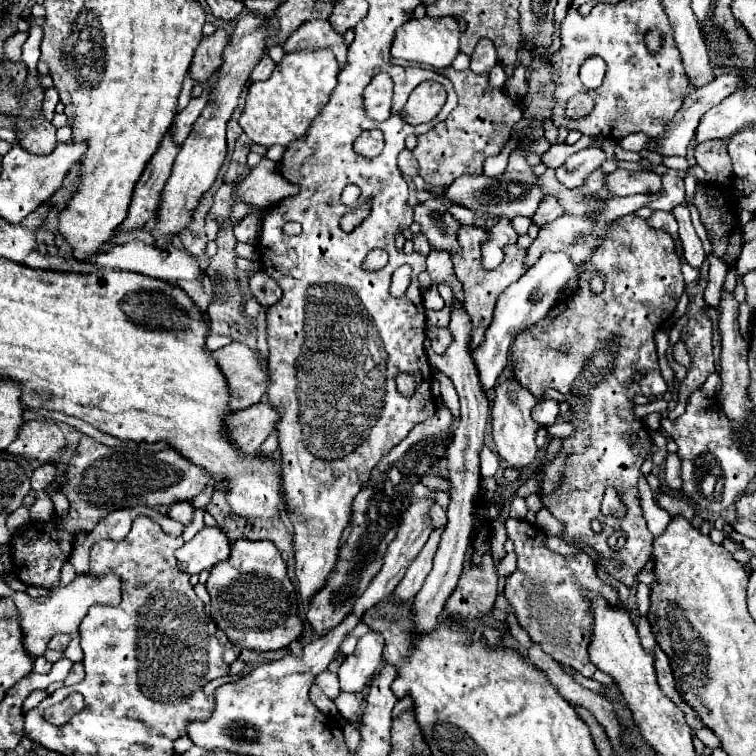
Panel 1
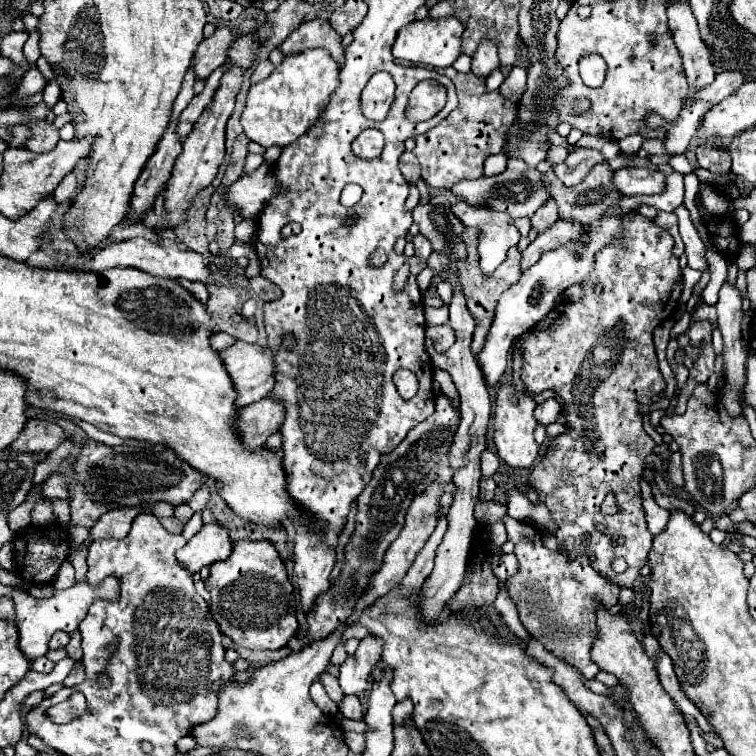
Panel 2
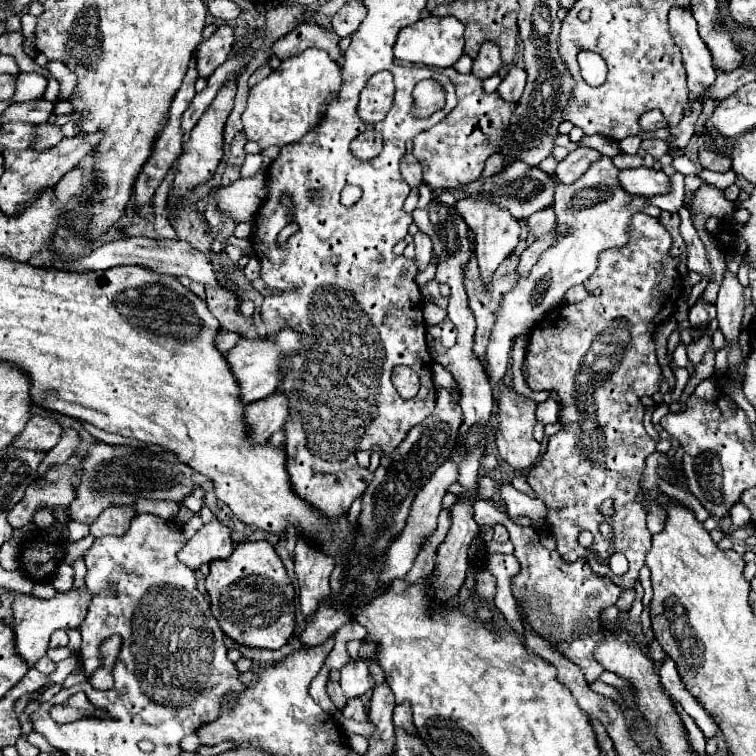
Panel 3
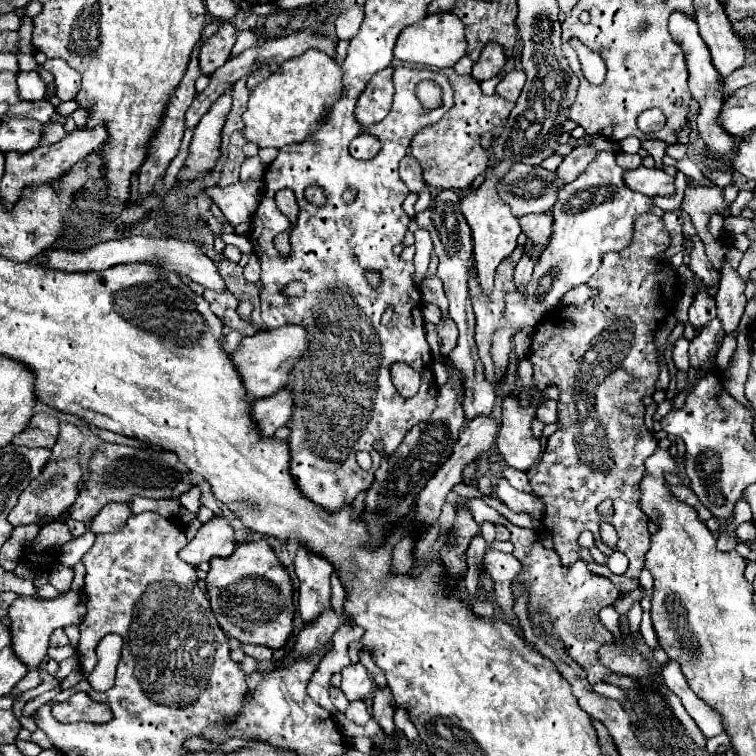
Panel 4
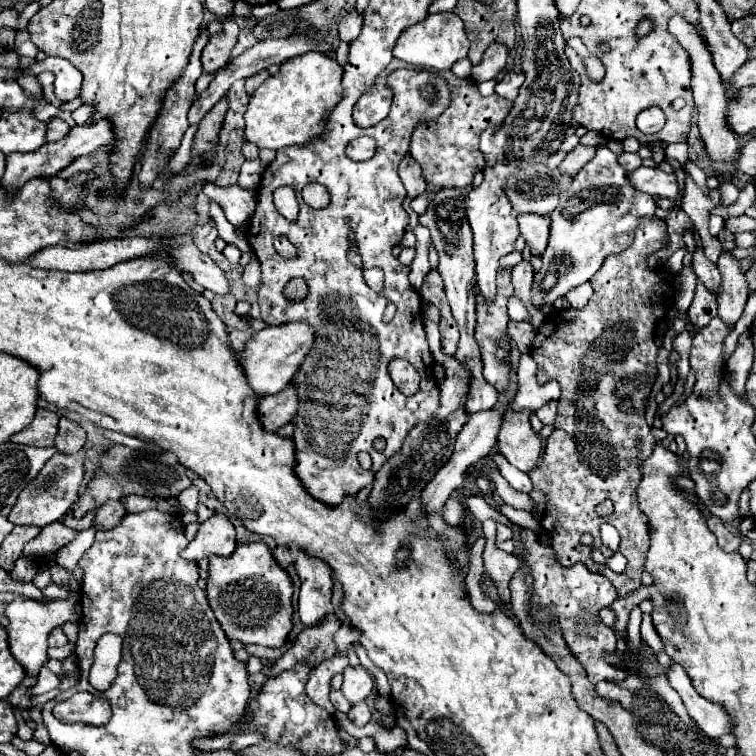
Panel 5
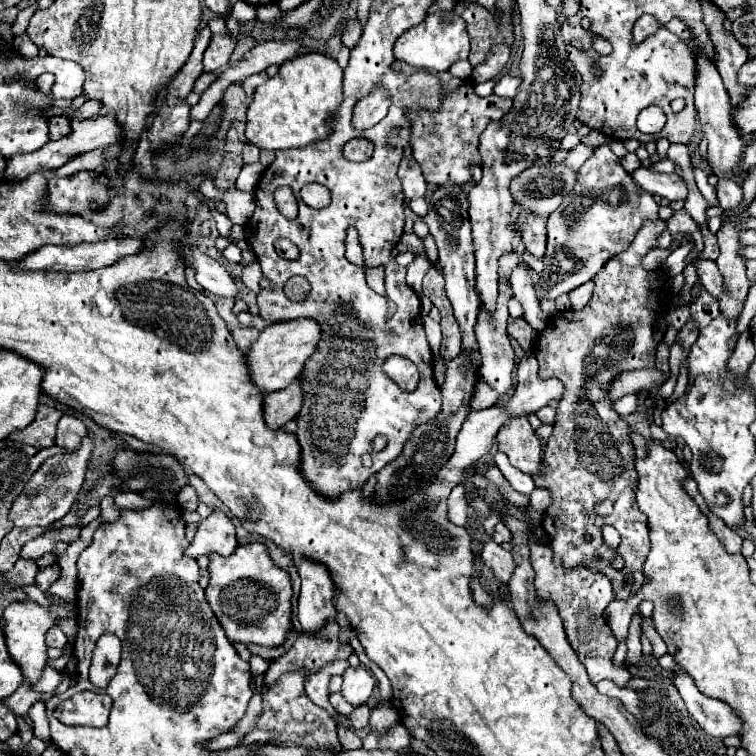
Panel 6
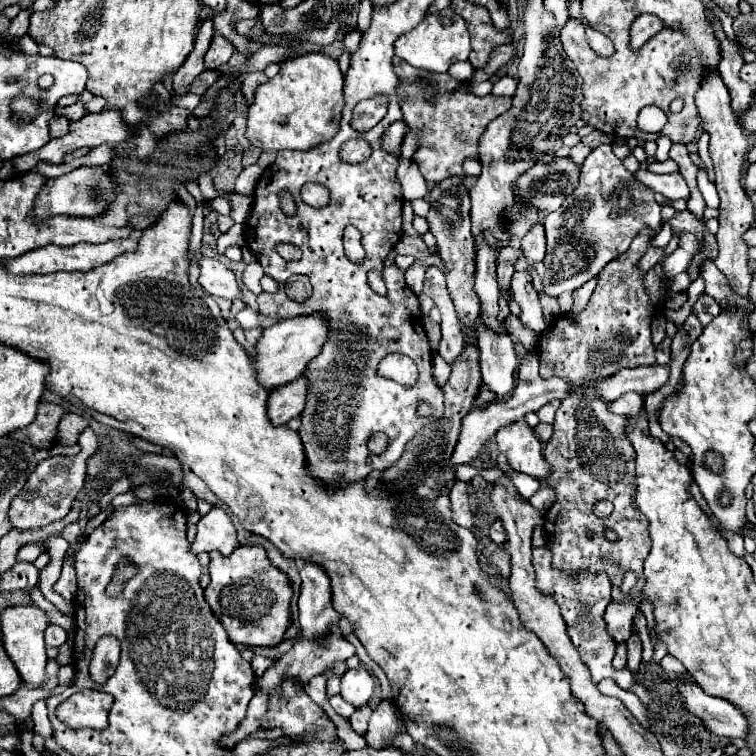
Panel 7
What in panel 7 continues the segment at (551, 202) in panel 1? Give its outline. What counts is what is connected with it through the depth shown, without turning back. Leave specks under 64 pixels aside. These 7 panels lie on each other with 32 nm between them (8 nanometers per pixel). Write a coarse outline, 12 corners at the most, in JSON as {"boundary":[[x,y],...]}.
{"boundary":[[538,222],[522,238],[522,254],[528,262],[528,276],[544,260],[546,236]]}

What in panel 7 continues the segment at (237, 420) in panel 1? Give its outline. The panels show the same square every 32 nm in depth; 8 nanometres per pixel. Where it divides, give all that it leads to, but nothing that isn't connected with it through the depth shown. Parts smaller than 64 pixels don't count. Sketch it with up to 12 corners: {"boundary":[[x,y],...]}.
{"boundary":[[308,376],[272,390],[272,424],[298,416],[308,400]]}

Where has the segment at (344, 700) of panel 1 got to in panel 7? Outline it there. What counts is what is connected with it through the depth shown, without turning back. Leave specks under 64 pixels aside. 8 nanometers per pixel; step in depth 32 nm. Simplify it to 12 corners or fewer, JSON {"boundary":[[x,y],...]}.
{"boundary":[[370,706],[358,708],[350,724],[358,734],[366,734],[372,716]]}

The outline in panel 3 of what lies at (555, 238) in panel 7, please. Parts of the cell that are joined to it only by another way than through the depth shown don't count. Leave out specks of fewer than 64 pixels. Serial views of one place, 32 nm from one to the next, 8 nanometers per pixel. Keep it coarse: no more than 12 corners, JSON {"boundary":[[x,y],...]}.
{"boundary":[[602,154],[556,188],[558,236],[502,298],[486,352],[506,374],[512,340],[532,330],[600,252],[628,244],[650,202],[626,192]]}

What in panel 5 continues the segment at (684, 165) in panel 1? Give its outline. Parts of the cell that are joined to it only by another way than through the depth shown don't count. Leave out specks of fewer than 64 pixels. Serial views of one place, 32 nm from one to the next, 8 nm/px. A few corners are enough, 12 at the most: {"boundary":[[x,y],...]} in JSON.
{"boundary":[[688,162],[686,170],[702,192],[710,194],[706,174],[694,162]]}

